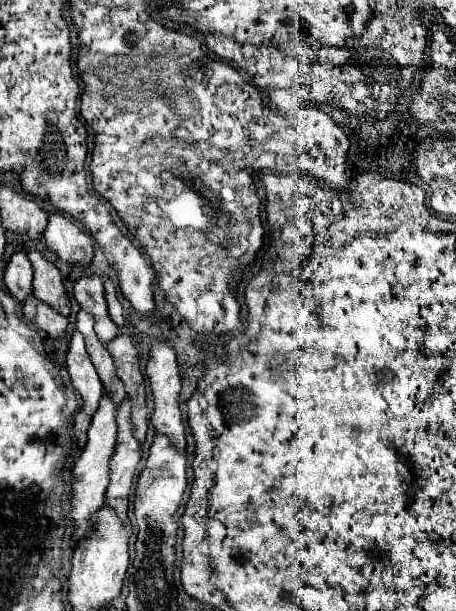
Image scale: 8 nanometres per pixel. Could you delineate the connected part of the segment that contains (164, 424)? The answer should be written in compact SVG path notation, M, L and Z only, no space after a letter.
M155 341L151 349L151 359L147 363L147 377L151 383L151 393L153 393L153 413L151 413L151 425L155 433L171 437L175 447L179 451L185 449L185 427L181 421L181 411L179 411L179 391L181 391L181 379L179 379L179 367L175 363L175 353L167 341Z

